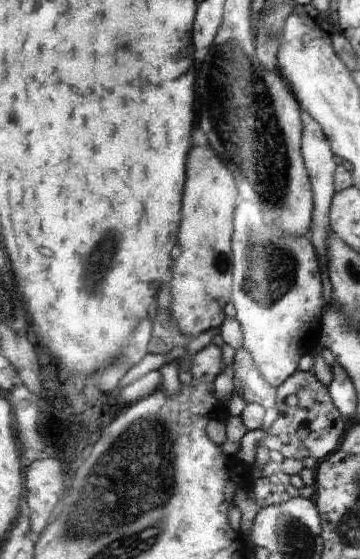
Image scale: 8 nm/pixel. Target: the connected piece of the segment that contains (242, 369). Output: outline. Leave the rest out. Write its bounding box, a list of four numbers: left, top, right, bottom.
[232,347,277,409]

